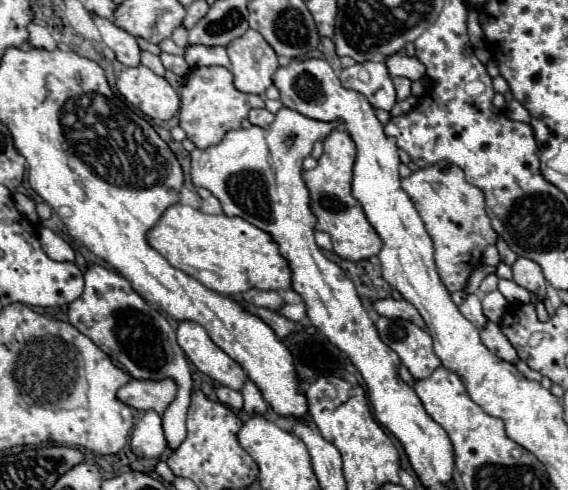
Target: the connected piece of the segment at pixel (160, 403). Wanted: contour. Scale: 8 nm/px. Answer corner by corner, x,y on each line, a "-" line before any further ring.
131,379
117,391
117,399
139,411
163,413
175,399
177,385
171,379
163,381
135,381

